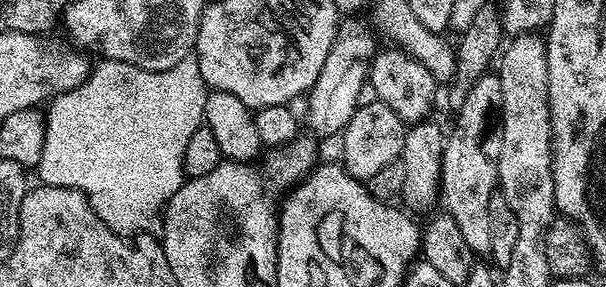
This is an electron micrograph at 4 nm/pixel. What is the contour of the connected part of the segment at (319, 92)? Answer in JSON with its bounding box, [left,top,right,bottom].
[306,17,378,136]

